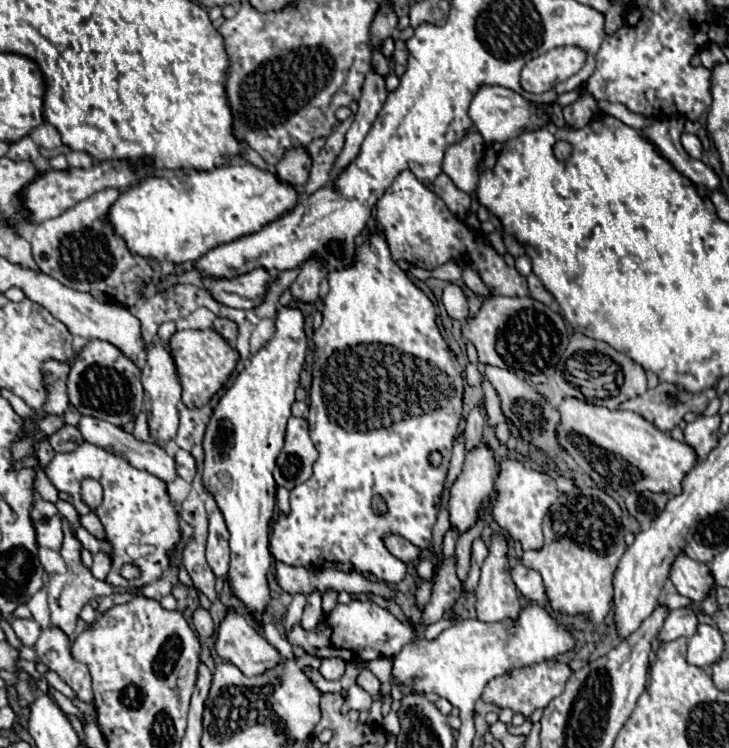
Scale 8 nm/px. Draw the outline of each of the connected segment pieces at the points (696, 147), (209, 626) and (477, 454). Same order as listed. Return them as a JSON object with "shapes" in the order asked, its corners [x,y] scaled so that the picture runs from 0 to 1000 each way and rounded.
{"shapes":[[[[938,178],[938,180],[936,180],[936,194],[938,194],[941,205],[944,205],[949,213],[960,213],[960,210],[963,210],[963,194],[960,194],[960,186],[957,186],[955,180]]],[[[272,811],[266,820],[263,820],[263,833],[266,833],[266,841],[274,852],[288,852],[294,849],[294,830],[288,825],[288,817],[283,817],[280,811]]],[[[658,595],[639,608],[636,627],[623,646],[617,664],[617,699],[631,713],[653,697],[658,672],[678,656],[680,635],[683,624],[669,598]]]]}

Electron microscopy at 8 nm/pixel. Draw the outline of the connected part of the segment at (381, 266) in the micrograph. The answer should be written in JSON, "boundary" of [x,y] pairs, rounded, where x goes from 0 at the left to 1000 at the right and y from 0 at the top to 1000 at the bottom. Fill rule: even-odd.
{"boundary":[[[513,314],[508,317],[488,341],[488,352],[480,360],[469,360],[469,362],[455,362],[453,370],[453,389],[444,400],[444,429],[442,434],[431,443],[431,488],[428,488],[428,520],[425,520],[425,555],[422,555],[422,566],[425,566],[425,584],[436,600],[436,614],[431,619],[431,635],[401,654],[398,659],[398,689],[384,689],[384,694],[379,697],[376,707],[373,707],[373,721],[370,721],[370,739],[376,742],[379,750],[387,750],[392,755],[425,755],[431,753],[433,761],[466,761],[466,763],[491,763],[491,766],[510,766],[513,771],[529,777],[529,779],[549,779],[557,769],[557,755],[543,754],[543,746],[532,739],[532,734],[524,726],[524,718],[532,713],[546,713],[554,721],[560,721],[565,729],[584,734],[593,723],[593,705],[598,699],[598,686],[601,686],[601,672],[604,672],[604,662],[606,662],[606,651],[609,651],[609,640],[612,640],[612,630],[615,630],[615,616],[620,611],[620,592],[623,592],[623,579],[628,576],[628,563],[631,555],[626,549],[626,544],[634,544],[634,525],[636,525],[636,507],[631,501],[631,496],[626,496],[623,491],[623,473],[612,456],[606,453],[601,437],[598,437],[598,418],[595,418],[595,408],[593,402],[560,373],[560,368],[538,349],[532,328],[527,322],[524,314]],[[593,603],[601,603],[606,608],[606,622],[593,622],[590,619],[590,608]],[[513,662],[521,662],[529,675],[532,675],[532,686],[519,691],[510,686],[508,678],[508,667]]]}

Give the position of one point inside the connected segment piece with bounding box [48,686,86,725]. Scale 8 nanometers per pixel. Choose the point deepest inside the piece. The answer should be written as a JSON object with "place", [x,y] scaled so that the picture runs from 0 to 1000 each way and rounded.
{"place":[91,943]}

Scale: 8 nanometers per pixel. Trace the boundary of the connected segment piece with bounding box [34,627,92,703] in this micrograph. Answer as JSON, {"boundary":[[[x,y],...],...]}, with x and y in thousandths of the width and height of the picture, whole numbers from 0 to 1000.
{"boundary":[[[74,838],[60,841],[55,854],[47,862],[47,870],[49,870],[52,881],[69,897],[80,900],[80,905],[104,924],[110,937],[118,937],[118,940],[126,937],[121,892],[115,892],[112,886],[99,881],[96,857],[82,841],[74,841]]]}

